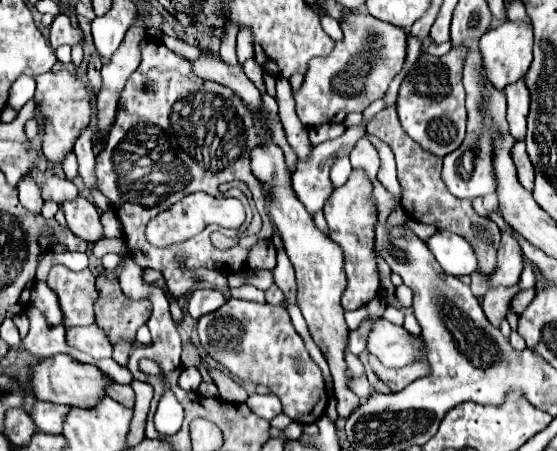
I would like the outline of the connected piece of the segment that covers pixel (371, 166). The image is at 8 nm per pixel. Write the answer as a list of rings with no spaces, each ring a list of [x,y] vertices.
[[[364,136],[352,150],[350,154],[350,162],[354,168],[362,168],[366,170],[366,174],[370,176],[370,180],[374,182],[374,194],[390,194],[376,178],[378,174],[378,168],[380,168],[380,158],[378,158],[378,152],[376,148],[368,142],[368,138]]]

